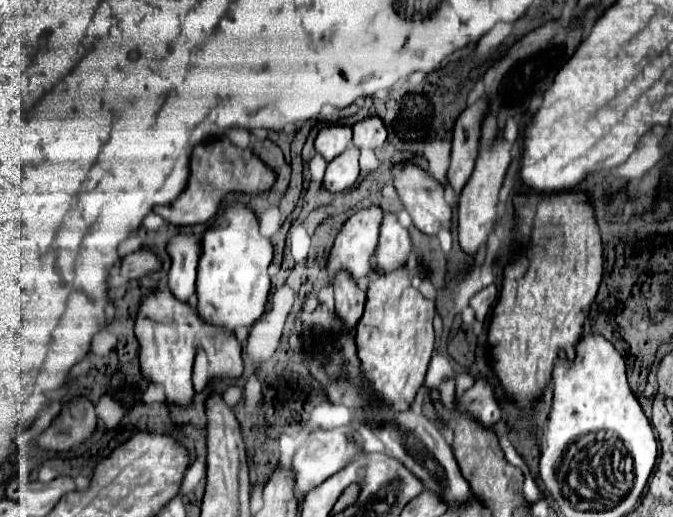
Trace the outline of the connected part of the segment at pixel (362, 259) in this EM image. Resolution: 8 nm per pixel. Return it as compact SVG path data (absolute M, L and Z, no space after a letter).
M369 207L357 211L343 225L327 259L327 269L331 275L345 271L351 275L351 279L357 279L371 273L371 257L377 247L381 219L381 209Z

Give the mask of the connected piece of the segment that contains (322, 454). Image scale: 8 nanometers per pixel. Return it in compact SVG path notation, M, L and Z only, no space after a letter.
M339 427L339 429L333 429L333 431L313 431L307 435L305 443L301 445L301 449L295 453L293 461L291 461L291 471L293 471L293 483L295 483L295 489L305 495L311 487L317 487L319 483L323 483L325 479L329 479L331 475L335 475L341 467L345 467L345 463L361 453L361 445L357 445L357 441L349 441L347 435L351 433L353 429L351 427Z

